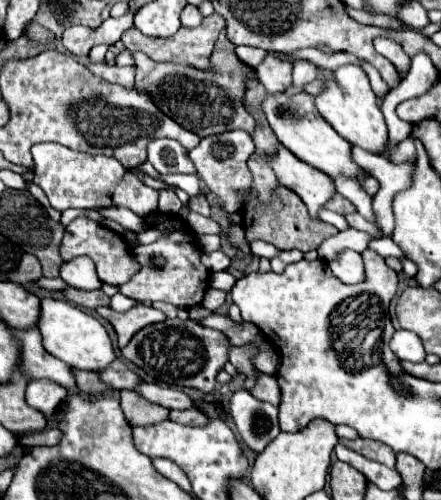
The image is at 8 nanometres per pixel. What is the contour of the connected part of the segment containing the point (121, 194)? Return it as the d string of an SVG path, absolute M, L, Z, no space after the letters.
M46 142L32 148L34 156L34 184L38 184L56 210L66 208L96 208L96 206L126 206L138 216L148 216L157 211L158 191L142 184L130 170L116 158L92 156L64 148L62 144Z

